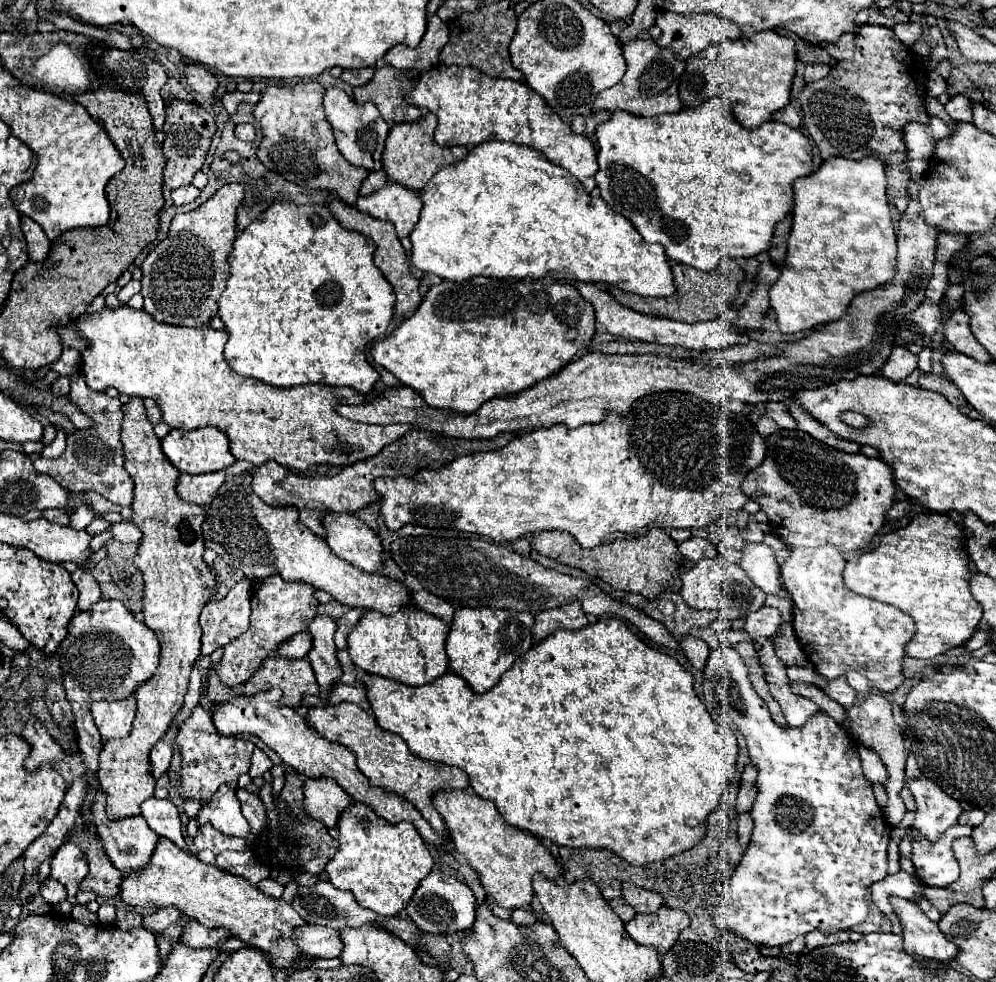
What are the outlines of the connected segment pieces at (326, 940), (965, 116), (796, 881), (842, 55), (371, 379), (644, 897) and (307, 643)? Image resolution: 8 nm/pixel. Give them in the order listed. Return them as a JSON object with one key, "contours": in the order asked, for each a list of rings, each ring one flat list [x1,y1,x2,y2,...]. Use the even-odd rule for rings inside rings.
{"contours":[[[316,924,300,926,294,932,294,944,312,958,338,958,344,948,338,930]],[[954,96,944,106,954,122,972,122,972,102,966,96]],[[720,642,720,646,710,652,702,690,706,702,710,702,716,712,726,712,726,716,740,726,750,760,758,766,758,796,750,812,754,818,752,840,734,870,730,898,714,910,712,924,750,944,768,948,780,948,812,930,838,934,862,924,870,910,870,902,866,902,868,888,888,874,886,848,890,826,874,800,870,782,862,774,858,744,846,736,838,722,822,712,812,716,802,728,776,726,766,702,752,688,748,668,732,644]],[[844,34,836,44,828,44,826,52,834,58,834,60,848,60,854,54,854,46,852,40,848,38,848,34],[850,42,850,44,848,44]],[[278,202,278,204,268,206,268,210,264,210,250,226,246,226,236,236,234,250,228,258,232,276,228,280,226,290,222,292,222,296,218,300,218,306,220,306,218,316,222,318,222,322,226,324,226,330,230,334,230,340,224,348,224,358,230,364,230,368,234,372,238,372,240,376,256,378,256,380,266,382,266,384,276,386,276,388,292,388,292,386,300,386,300,384,324,384,324,386,350,386,350,388,358,390,360,394,368,394,374,388,380,374,366,360,366,348,368,348,366,344,372,344,380,336,386,334,386,328,394,316,394,300,396,300,392,286,388,284,388,280,382,276,382,272,376,268,376,264,372,260,374,248,376,246,368,236,364,236,356,230,342,228,326,204,296,206,290,202]],[[624,884,622,886,622,898,636,910,636,912,642,912,642,914,654,914,662,904,662,896,656,894,656,892,650,892,650,890,642,890,642,888,636,888,632,884]],[[298,632,290,640,282,642,276,652,280,656,286,656,286,658,304,658,310,652,310,648,312,648,312,636,310,636,310,632]]]}

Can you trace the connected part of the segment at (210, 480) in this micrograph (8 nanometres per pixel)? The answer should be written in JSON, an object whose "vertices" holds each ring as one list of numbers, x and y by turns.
{"vertices":[[210,472,210,474,198,474,198,476,190,476,190,474,180,474,178,478,178,496,186,502,198,504,198,506,206,506,212,502,212,498,216,496,218,488,224,482,224,472]]}

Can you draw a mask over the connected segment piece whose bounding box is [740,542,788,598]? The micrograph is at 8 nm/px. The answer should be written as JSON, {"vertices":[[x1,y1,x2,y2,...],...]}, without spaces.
{"vertices":[[746,542,740,566,764,594,788,598,788,592,780,586,780,566,776,562,776,554,772,548,768,548,762,542]]}

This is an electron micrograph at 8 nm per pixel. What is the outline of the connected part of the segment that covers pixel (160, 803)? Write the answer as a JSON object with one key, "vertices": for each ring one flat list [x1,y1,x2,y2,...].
{"vertices":[[148,798,144,804,142,804,142,816,144,820,148,822,148,826,168,838,170,842,174,842,178,848,188,850,184,838,182,838,182,830,180,830,180,816,178,816,178,810,176,806,170,802,170,800,158,800,158,798]]}

